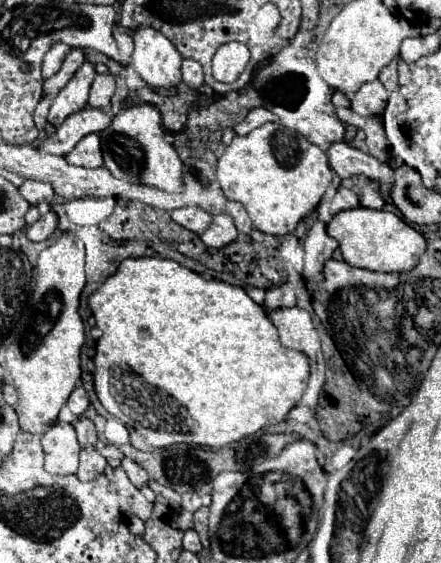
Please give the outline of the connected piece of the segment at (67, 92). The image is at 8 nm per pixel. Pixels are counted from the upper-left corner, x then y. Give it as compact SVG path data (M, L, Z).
M84 63L74 75L72 79L66 83L66 87L62 87L48 109L46 121L54 127L58 127L70 113L82 109L88 103L88 93L90 93L90 85L94 79L94 69L90 63Z

